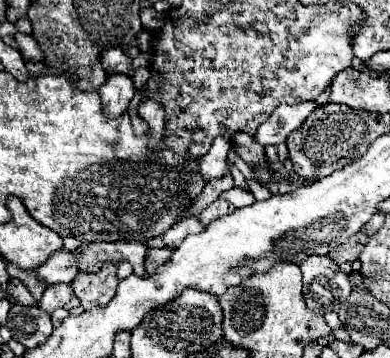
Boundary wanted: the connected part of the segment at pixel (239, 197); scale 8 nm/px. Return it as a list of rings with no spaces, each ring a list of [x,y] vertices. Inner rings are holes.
[[[232,187],[232,189],[224,191],[224,193],[220,195],[220,199],[228,199],[234,207],[244,207],[244,205],[250,205],[250,203],[256,201],[252,193],[244,191],[244,189],[238,189],[238,187]]]

